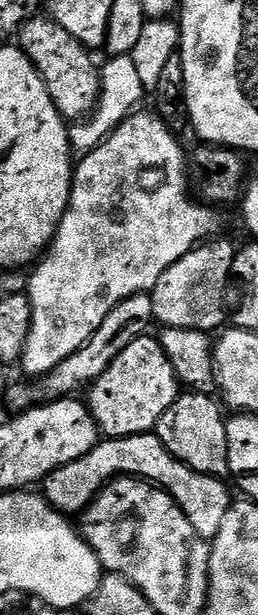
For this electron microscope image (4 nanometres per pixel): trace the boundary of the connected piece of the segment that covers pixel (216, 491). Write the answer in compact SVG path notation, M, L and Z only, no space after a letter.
M155 434L101 439L96 448L90 450L90 454L51 472L42 482L42 495L57 512L80 514L105 484L121 476L147 480L163 488L175 498L176 505L186 514L190 526L194 526L202 539L209 542L216 537L218 530L222 530L228 507L234 503L234 496L228 493L223 479L190 470L190 466L166 450L164 443Z

